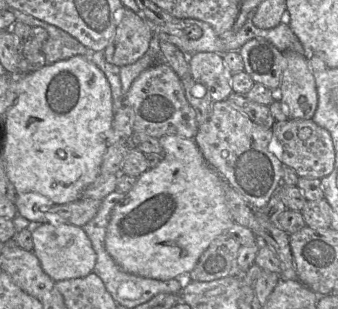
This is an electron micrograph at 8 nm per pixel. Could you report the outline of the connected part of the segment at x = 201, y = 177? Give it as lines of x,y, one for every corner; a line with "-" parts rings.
165,135
159,138
159,143
164,152
162,161
155,168
149,169
141,174
141,176
137,178
137,182
133,189
126,194
124,200
116,204
112,209
105,237
105,248
113,260
124,271
145,278
166,281
173,278
187,278
187,275
196,266
199,258
210,244
218,236
226,233
234,222
226,204
224,190
225,179
207,163
196,142
193,139
187,139
177,135

